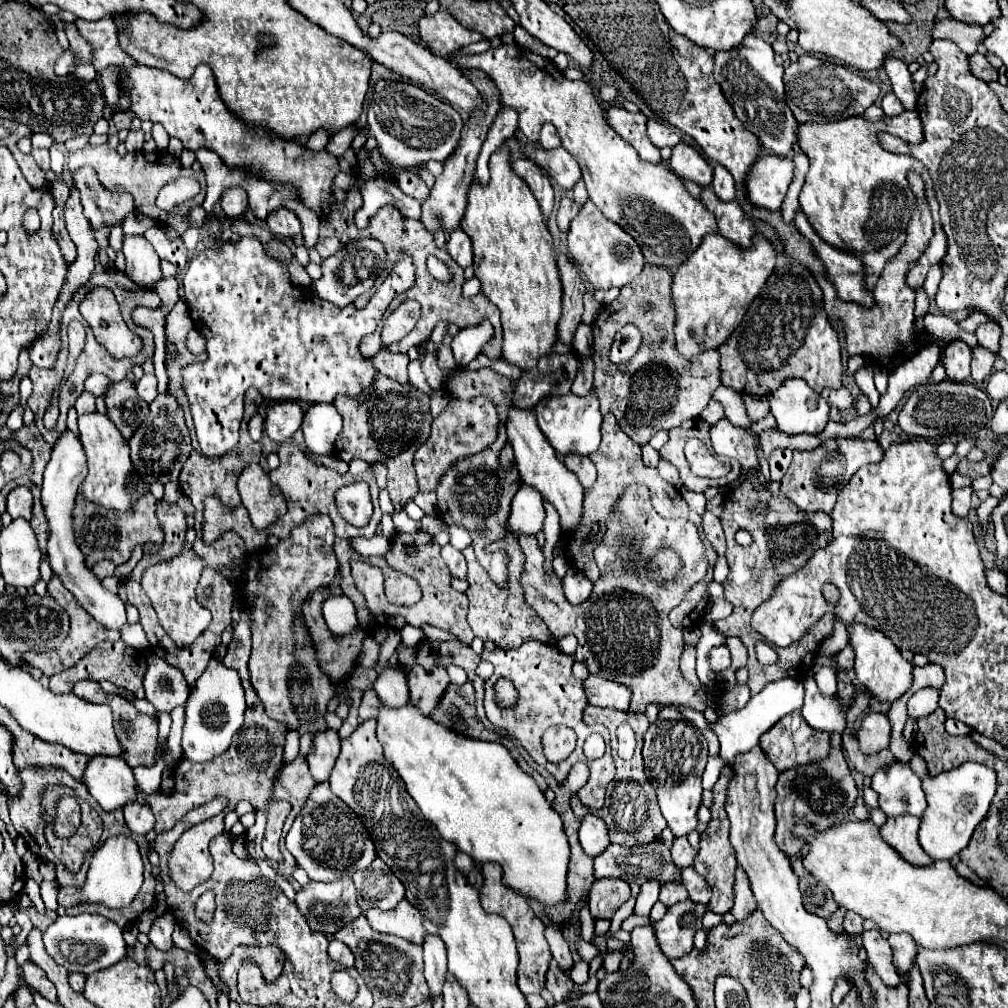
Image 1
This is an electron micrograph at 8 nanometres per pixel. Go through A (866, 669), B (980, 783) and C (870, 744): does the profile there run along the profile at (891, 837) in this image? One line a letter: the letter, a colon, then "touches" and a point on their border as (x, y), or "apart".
A: apart
B: touches (920, 843)
C: apart

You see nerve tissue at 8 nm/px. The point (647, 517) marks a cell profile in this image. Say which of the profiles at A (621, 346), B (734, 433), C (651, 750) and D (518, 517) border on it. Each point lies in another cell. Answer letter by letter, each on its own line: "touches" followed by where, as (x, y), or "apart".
A: apart
B: apart
C: touches (669, 704)
D: touches (526, 534)

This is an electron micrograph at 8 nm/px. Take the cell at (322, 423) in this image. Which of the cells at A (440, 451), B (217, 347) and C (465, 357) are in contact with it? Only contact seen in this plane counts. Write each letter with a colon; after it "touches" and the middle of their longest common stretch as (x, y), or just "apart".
A: apart
B: touches (320, 402)
C: apart

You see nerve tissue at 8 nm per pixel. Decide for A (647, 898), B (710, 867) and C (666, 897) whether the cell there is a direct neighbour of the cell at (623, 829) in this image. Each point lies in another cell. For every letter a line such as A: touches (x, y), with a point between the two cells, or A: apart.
A: apart
B: apart
C: apart

